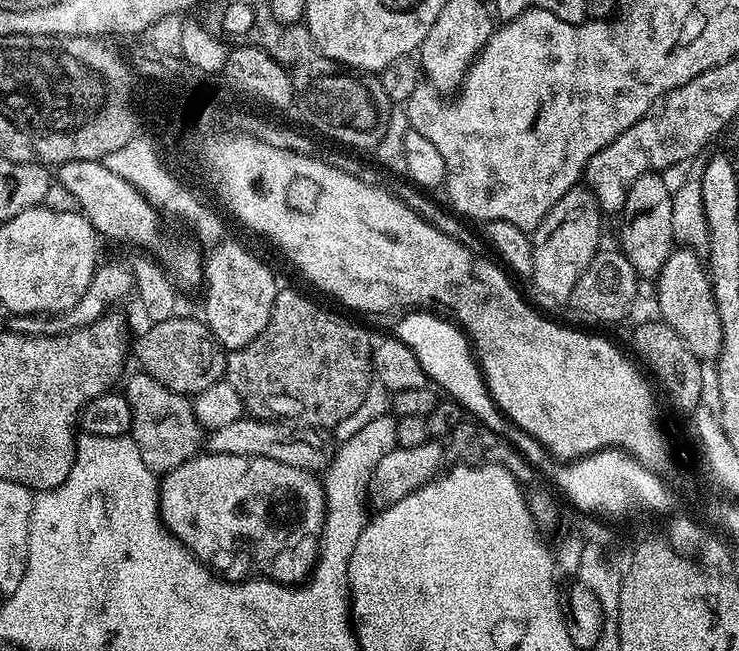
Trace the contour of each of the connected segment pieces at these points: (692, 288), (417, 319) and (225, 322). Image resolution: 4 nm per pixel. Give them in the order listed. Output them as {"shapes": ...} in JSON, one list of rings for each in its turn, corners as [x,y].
{"shapes":[[[[688,246],[677,247],[670,254],[670,258],[666,258],[666,266],[662,266],[662,270],[655,276],[654,284],[656,284],[654,299],[659,308],[659,319],[668,324],[670,330],[674,330],[678,338],[682,338],[682,342],[686,342],[690,354],[697,356],[701,362],[715,361],[722,350],[722,318],[718,318],[718,306],[712,293],[712,281],[708,278],[708,270],[701,253]]],[[[408,310],[401,316],[404,317],[396,324],[395,339],[401,340],[403,344],[410,346],[410,350],[414,350],[414,358],[422,362],[422,370],[428,375],[429,381],[437,389],[445,388],[448,391],[445,393],[455,400],[469,417],[479,421],[489,433],[497,432],[502,439],[511,440],[517,454],[525,460],[525,465],[531,468],[538,464],[540,444],[500,411],[490,394],[488,383],[484,381],[484,373],[480,371],[468,337],[452,321],[428,310]]],[[[225,238],[220,244],[207,249],[204,256],[202,319],[221,348],[233,352],[242,346],[250,346],[250,342],[254,342],[254,338],[266,330],[277,291],[275,274],[238,241]]]]}

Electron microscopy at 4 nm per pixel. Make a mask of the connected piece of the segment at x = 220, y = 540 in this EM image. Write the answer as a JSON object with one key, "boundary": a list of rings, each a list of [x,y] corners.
{"boundary":[[[205,451],[190,457],[182,466],[163,473],[159,481],[160,486],[160,520],[165,528],[213,573],[223,579],[233,582],[247,580],[259,574],[264,578],[271,578],[279,583],[291,585],[292,568],[300,568],[303,564],[311,565],[320,546],[320,535],[324,529],[324,517],[328,515],[328,503],[324,500],[323,483],[313,473],[302,470],[298,466],[286,466],[282,462],[274,462],[274,458],[258,458],[257,456],[231,456]]]}

